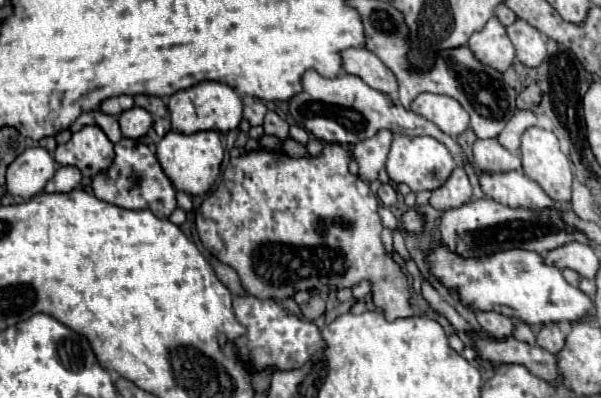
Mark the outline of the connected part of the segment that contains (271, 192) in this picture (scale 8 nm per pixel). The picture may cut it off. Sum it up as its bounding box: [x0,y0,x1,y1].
[196,144,416,320]

